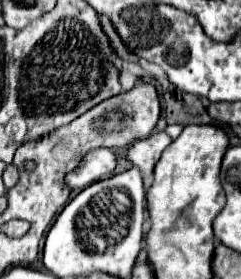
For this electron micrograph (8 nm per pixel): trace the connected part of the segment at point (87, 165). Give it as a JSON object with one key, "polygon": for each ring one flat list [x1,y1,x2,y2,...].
{"polygon":[[92,149,78,163,78,167,66,175,64,183,66,187,70,187,70,191,78,193,88,185,106,179,114,171,114,167,116,167,116,155,112,153,112,149]]}

